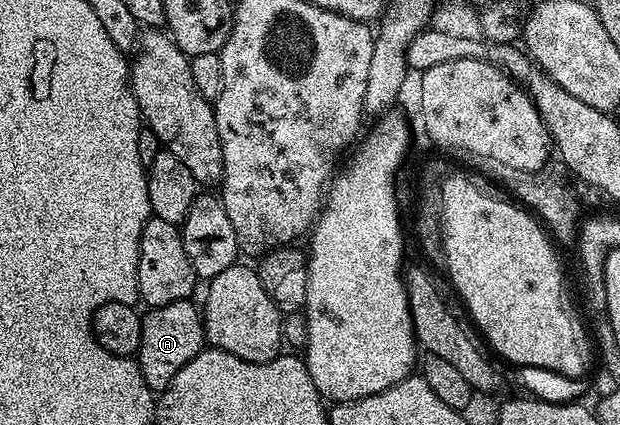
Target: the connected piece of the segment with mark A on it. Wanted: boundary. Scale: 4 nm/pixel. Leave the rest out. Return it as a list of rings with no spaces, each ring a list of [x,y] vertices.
[[[193,300],[177,301],[150,309],[142,319],[142,338],[136,360],[148,387],[161,391],[172,383],[176,371],[184,367],[207,344],[206,331],[202,328],[202,315]]]

